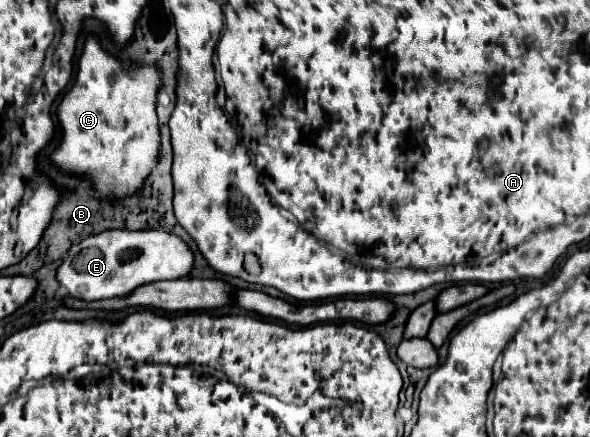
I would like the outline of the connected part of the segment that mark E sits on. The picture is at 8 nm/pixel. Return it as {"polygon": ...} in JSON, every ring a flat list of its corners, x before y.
{"polygon":[[104,230,70,248,58,268,58,282,72,298,94,302,128,296,144,284,184,278,192,268,194,252,174,234,164,230]]}

